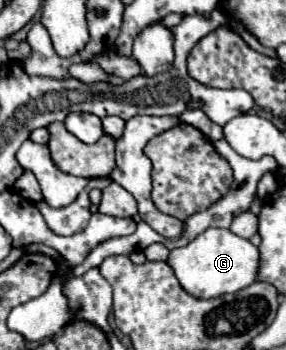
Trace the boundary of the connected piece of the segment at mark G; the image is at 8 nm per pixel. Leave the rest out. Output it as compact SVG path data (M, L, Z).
M207 229L185 247L173 249L167 263L173 267L181 287L199 299L213 299L241 291L257 281L259 249L229 229Z

